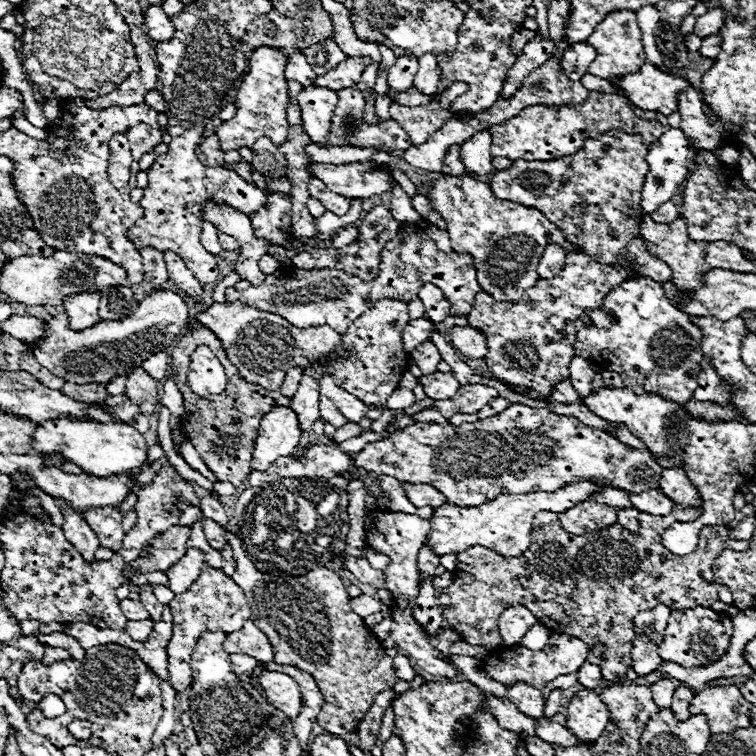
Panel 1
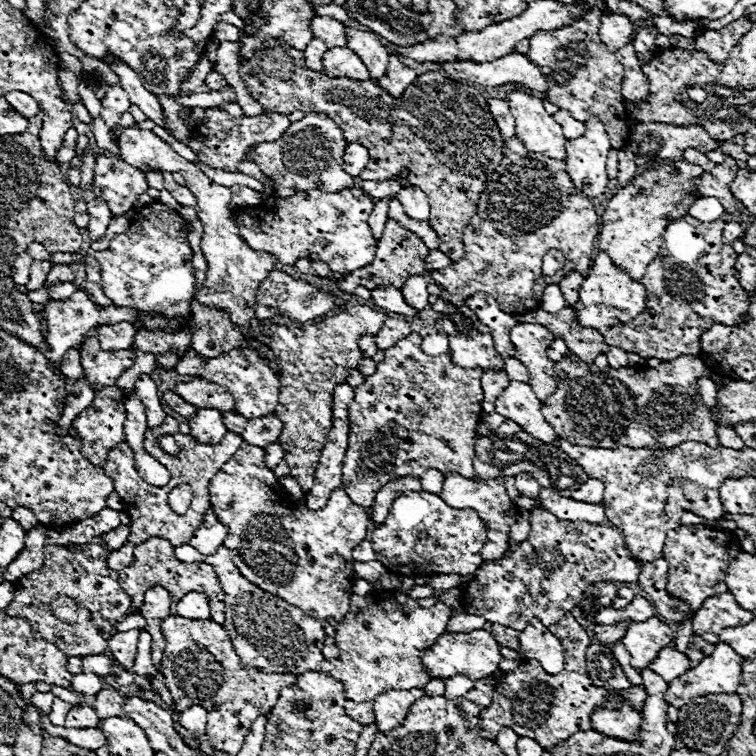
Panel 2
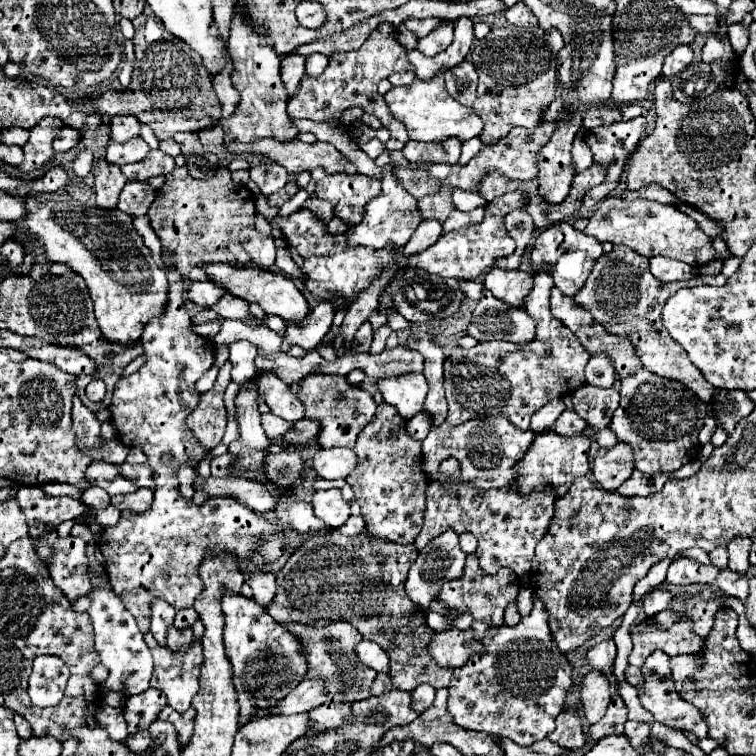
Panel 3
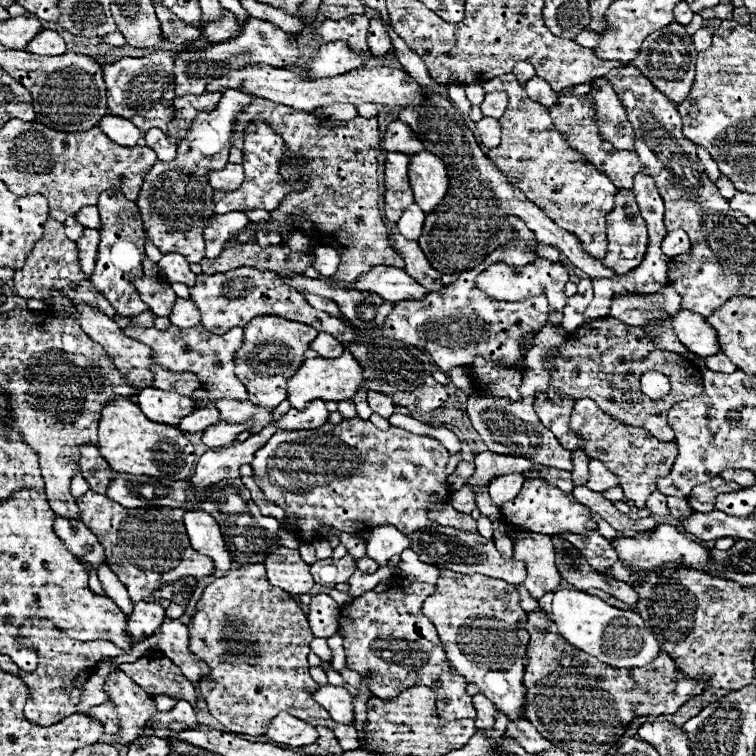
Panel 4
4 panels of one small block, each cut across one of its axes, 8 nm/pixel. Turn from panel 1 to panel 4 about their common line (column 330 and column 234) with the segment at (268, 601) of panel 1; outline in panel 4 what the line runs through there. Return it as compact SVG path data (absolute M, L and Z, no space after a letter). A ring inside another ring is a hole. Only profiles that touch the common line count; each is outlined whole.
M246 564L214 580L198 600L196 614L190 618L188 628L190 652L194 652L210 668L210 674L206 674L200 682L200 694L206 700L210 714L228 732L262 736L266 734L270 720L280 712L298 716L300 720L306 720L314 726L334 728L330 714L312 700L312 694L318 688L318 684L308 674L308 654L314 634L302 608L290 598L290 594L268 584L264 564Z

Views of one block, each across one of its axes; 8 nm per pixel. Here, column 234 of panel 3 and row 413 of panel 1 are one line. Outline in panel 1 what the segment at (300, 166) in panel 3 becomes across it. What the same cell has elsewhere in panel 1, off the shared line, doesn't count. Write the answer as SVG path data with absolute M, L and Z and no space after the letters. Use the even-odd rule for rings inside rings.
M142 368L132 372L126 380L126 396L130 402L134 402L142 414L150 416L160 406L160 394L158 394L158 382L150 378Z

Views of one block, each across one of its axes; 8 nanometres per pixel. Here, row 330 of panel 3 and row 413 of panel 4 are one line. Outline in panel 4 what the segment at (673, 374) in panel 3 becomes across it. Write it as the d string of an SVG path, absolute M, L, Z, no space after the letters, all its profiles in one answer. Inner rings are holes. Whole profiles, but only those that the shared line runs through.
M606 316L584 322L566 338L564 344L558 346L548 394L550 400L560 400L562 394L574 396L576 400L592 398L604 412L610 412L610 416L616 416L624 424L646 428L652 436L658 436L658 440L672 442L674 430L668 426L666 414L674 404L702 394L702 374L696 364L690 364L690 360L654 348L642 328L630 328L628 324ZM648 370L656 370L670 378L672 388L668 400L650 400L640 390L640 378Z

